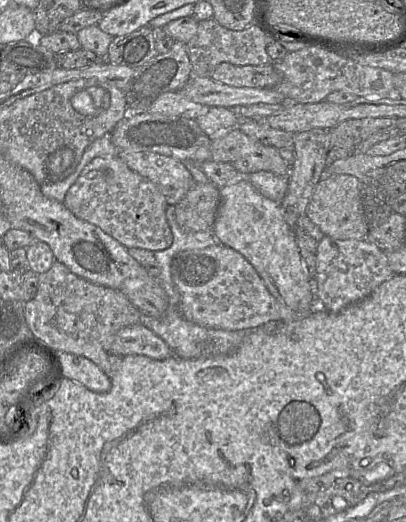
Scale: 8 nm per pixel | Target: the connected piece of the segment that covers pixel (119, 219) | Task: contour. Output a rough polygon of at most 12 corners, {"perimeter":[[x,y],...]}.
{"perimeter":[[118,155],[87,164],[63,203],[127,249],[172,244],[169,204]]}

